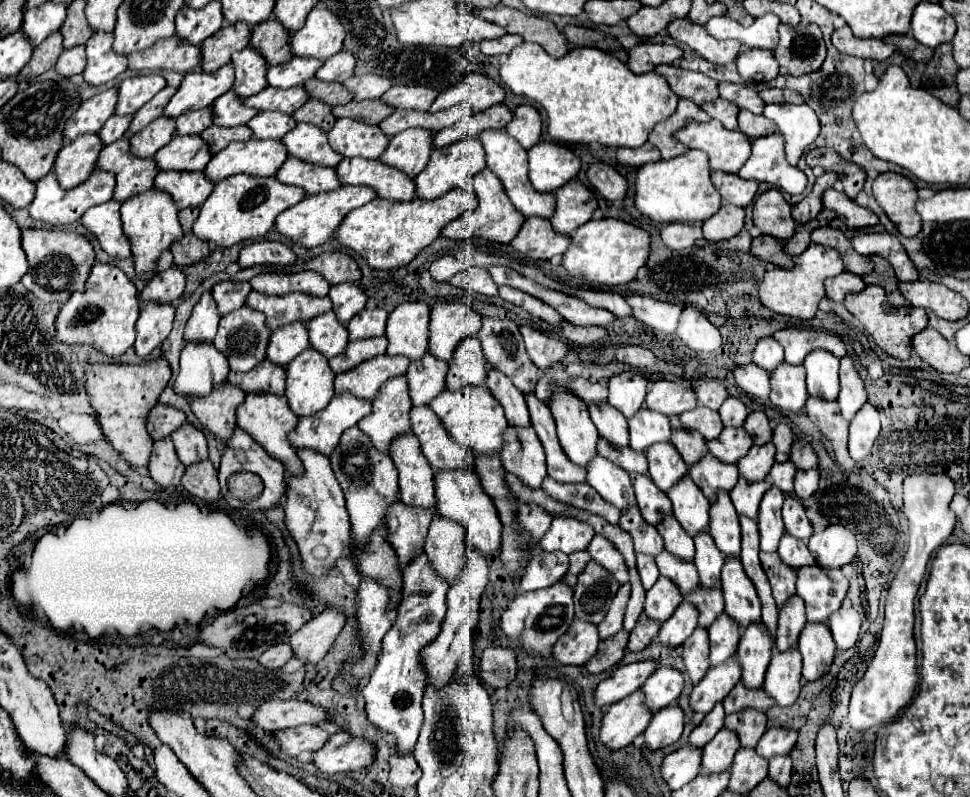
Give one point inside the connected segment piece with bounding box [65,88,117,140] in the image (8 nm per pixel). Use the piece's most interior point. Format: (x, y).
(94, 112)

